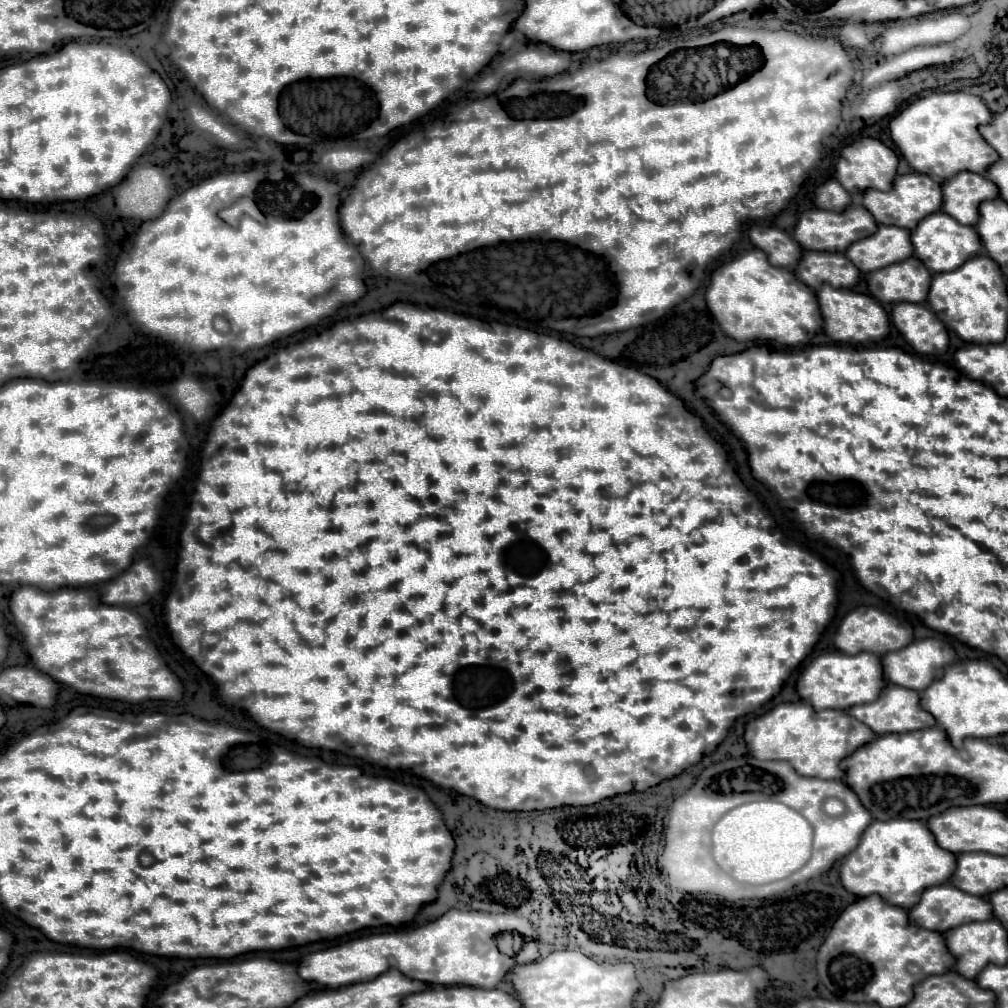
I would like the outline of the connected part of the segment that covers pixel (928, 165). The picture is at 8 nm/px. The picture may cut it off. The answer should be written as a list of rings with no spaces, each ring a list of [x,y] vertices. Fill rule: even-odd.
[[[953,91],[953,93],[931,93],[927,97],[913,101],[911,105],[907,105],[901,113],[897,113],[893,117],[889,127],[891,127],[891,139],[895,141],[895,145],[899,147],[899,151],[903,153],[903,157],[915,171],[933,175],[933,177],[939,177],[941,181],[945,181],[945,179],[951,179],[953,175],[957,175],[959,171],[971,171],[971,173],[983,175],[999,159],[999,153],[977,131],[979,125],[989,125],[991,119],[993,119],[991,111],[977,95]]]

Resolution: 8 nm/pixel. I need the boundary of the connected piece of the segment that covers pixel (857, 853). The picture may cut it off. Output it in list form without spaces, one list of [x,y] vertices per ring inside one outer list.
[[[889,819],[889,821],[873,821],[861,835],[861,845],[851,851],[843,861],[841,861],[841,881],[845,889],[859,897],[867,895],[881,895],[889,903],[895,903],[897,907],[907,907],[911,909],[915,903],[919,903],[921,893],[927,887],[947,883],[951,875],[955,873],[955,863],[957,855],[951,851],[945,851],[937,845],[933,833],[929,831],[925,821],[909,821],[909,819]]]

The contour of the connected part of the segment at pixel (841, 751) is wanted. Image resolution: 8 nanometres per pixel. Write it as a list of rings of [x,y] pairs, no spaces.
[[[803,701],[781,703],[745,727],[749,755],[755,759],[787,761],[799,775],[819,779],[843,779],[839,763],[851,755],[855,747],[863,747],[863,743],[871,743],[875,737],[877,735],[865,723],[859,723],[853,715],[847,715],[847,711],[815,711]]]

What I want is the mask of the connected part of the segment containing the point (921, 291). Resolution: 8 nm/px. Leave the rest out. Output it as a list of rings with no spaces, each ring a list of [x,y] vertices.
[[[917,257],[893,263],[867,275],[869,291],[881,303],[923,303],[931,289],[933,273]]]

